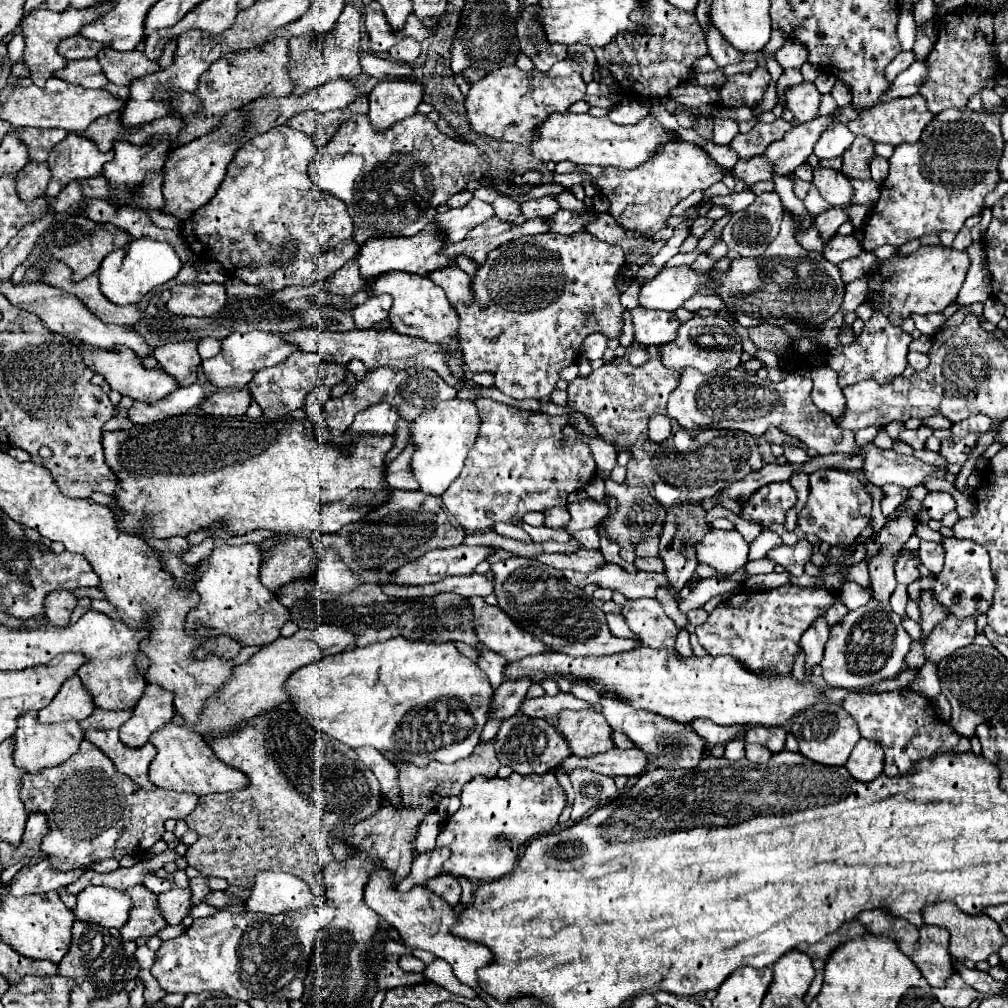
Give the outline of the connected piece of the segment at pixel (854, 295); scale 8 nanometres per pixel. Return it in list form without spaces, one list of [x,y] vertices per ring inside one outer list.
[[[858,278],[854,282],[848,284],[848,292],[844,296],[844,302],[842,302],[842,310],[844,314],[848,312],[854,312],[862,302],[866,302],[870,298],[870,292],[868,292],[868,280],[866,278]]]

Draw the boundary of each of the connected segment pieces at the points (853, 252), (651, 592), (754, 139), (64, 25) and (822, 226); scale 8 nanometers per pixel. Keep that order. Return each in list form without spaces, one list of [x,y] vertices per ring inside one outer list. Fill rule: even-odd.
[[[834,236],[826,246],[824,246],[824,256],[832,264],[840,264],[848,258],[854,258],[862,252],[862,244],[854,236]]]
[[[606,564],[594,574],[580,574],[574,570],[566,570],[564,576],[568,582],[576,586],[586,586],[590,582],[600,584],[602,588],[610,588],[616,592],[622,592],[626,598],[636,600],[636,598],[656,598],[656,590],[662,586],[668,590],[670,596],[678,596],[676,590],[670,588],[670,582],[664,574],[654,574],[654,572],[628,572],[618,564]]]
[[[782,118],[774,120],[772,124],[758,122],[750,132],[736,134],[736,138],[730,142],[730,148],[734,148],[740,158],[752,158],[752,156],[764,152],[764,148],[770,142],[782,140],[784,134],[792,130],[792,126],[794,126],[792,122],[786,122]]]
[[[98,4],[98,6],[90,6],[90,8],[66,8],[62,12],[52,12],[48,8],[38,8],[38,10],[32,10],[28,18],[22,20],[22,26],[20,26],[20,32],[24,34],[26,38],[26,48],[24,48],[24,64],[30,68],[30,78],[36,86],[44,86],[44,82],[58,70],[66,68],[68,60],[62,58],[56,50],[58,42],[68,38],[68,36],[74,36],[78,34],[86,24],[98,20],[102,14],[106,12],[106,4]]]
[[[850,204],[832,206],[830,210],[826,210],[826,212],[822,212],[822,214],[818,214],[818,216],[814,218],[816,228],[820,230],[822,240],[828,242],[828,238],[834,236],[836,230],[838,230],[844,222],[848,222],[848,208],[850,208]]]

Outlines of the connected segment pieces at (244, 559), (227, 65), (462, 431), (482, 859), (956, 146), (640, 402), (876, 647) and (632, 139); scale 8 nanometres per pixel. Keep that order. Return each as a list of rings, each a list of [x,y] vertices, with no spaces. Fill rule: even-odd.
[[[212,524],[210,528],[212,540],[214,540],[214,550],[206,558],[206,562],[200,564],[198,568],[198,582],[196,582],[196,592],[200,594],[200,602],[196,608],[188,612],[188,624],[208,624],[210,628],[216,628],[216,634],[228,634],[234,640],[238,640],[244,646],[262,646],[268,642],[274,642],[280,636],[282,626],[290,620],[288,608],[284,608],[278,598],[268,592],[268,588],[262,586],[258,578],[260,562],[262,562],[262,550],[258,544],[242,544],[242,546],[230,546],[228,544],[228,532],[224,524]]]
[[[286,38],[270,40],[262,46],[254,46],[248,50],[230,52],[214,62],[198,82],[196,92],[200,92],[200,98],[204,100],[204,104],[208,104],[208,116],[204,116],[204,120],[184,120],[188,124],[188,138],[194,140],[202,134],[208,134],[212,128],[216,128],[216,124],[222,122],[224,114],[242,108],[264,94],[286,96],[292,90],[294,80],[290,78],[290,48]]]
[[[446,400],[432,408],[430,412],[420,414],[414,424],[410,424],[412,430],[412,444],[418,446],[412,458],[412,472],[416,480],[420,482],[420,490],[440,496],[448,490],[448,486],[456,480],[456,476],[462,470],[462,464],[468,456],[468,450],[474,446],[478,432],[480,432],[480,416],[478,408],[472,400]]]
[[[552,772],[546,774],[532,774],[532,776],[522,776],[522,774],[510,774],[508,778],[474,778],[462,788],[460,794],[460,808],[456,814],[452,814],[446,822],[444,828],[438,836],[438,846],[450,846],[452,856],[444,862],[444,872],[452,876],[464,876],[470,880],[480,880],[480,882],[490,882],[496,880],[508,872],[512,872],[514,862],[518,860],[520,852],[524,850],[524,844],[528,840],[550,832],[566,808],[566,790],[558,784],[556,776]]]
[[[1000,104],[994,108],[994,112],[982,110],[974,116],[968,116],[966,110],[948,108],[934,116],[934,120],[924,128],[916,144],[900,144],[894,148],[894,154],[890,158],[890,174],[882,182],[880,198],[864,226],[864,248],[868,252],[874,252],[884,244],[902,246],[908,240],[922,238],[924,234],[938,234],[940,230],[956,234],[964,226],[966,218],[982,212],[984,196],[992,192],[1000,182],[998,162],[1004,150],[1000,116],[1006,110],[1004,106],[1006,104]]]
[[[660,346],[646,348],[650,360],[634,368],[628,356],[614,358],[602,368],[592,370],[590,376],[578,376],[568,384],[566,406],[580,412],[592,422],[598,438],[604,438],[616,446],[616,450],[630,452],[630,484],[646,486],[652,496],[668,510],[672,504],[684,504],[684,500],[706,500],[726,490],[732,482],[746,478],[750,472],[762,468],[756,438],[736,430],[684,430],[672,420],[672,434],[662,442],[648,438],[648,418],[654,414],[666,414],[668,394],[676,388],[678,372],[662,364]]]
[[[868,602],[850,610],[838,624],[830,628],[830,640],[824,648],[822,676],[834,688],[862,690],[872,684],[894,680],[902,672],[902,660],[910,648],[908,632],[902,628],[900,616],[888,602]]]
[[[552,114],[540,128],[540,138],[532,142],[532,152],[536,158],[544,162],[562,162],[570,160],[574,164],[598,164],[598,166],[614,166],[622,170],[632,170],[654,158],[662,152],[662,148],[678,140],[678,134],[666,126],[662,126],[652,114],[644,116],[638,124],[618,126],[608,118],[594,118],[590,114]]]

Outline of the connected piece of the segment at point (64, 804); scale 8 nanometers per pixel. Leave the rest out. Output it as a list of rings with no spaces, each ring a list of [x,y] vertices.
[[[84,740],[74,756],[54,768],[44,768],[38,774],[24,774],[22,792],[20,792],[28,812],[42,810],[48,816],[50,836],[42,840],[42,850],[52,858],[54,868],[90,868],[94,860],[100,858],[116,858],[130,854],[140,854],[142,850],[148,852],[164,834],[164,822],[168,818],[184,820],[198,804],[198,796],[192,792],[174,792],[166,788],[142,790],[132,778],[120,774],[112,760],[100,752],[92,742]]]

